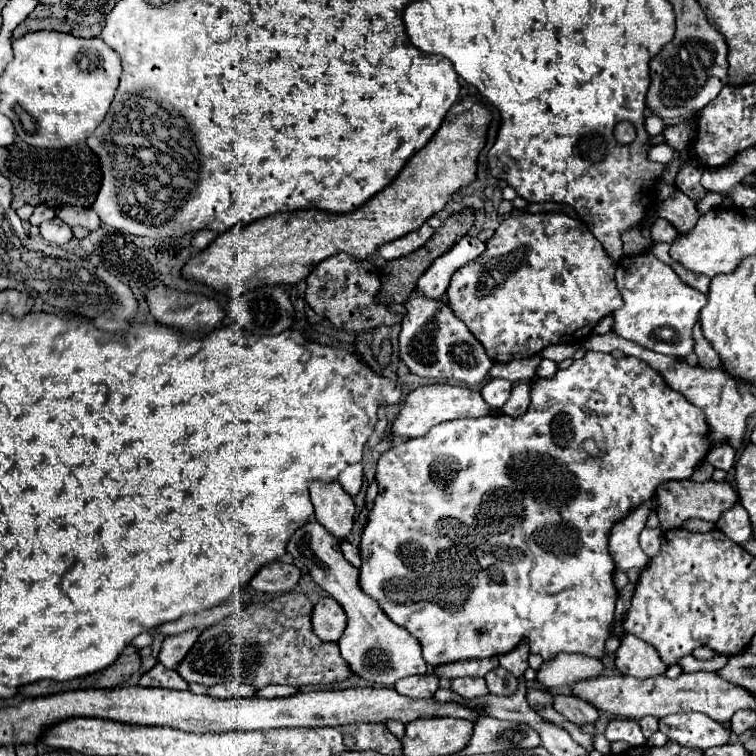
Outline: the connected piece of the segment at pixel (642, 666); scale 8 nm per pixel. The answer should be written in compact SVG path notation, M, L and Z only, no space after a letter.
M635 635L621 637L621 647L617 651L615 663L623 675L631 675L641 681L665 675L667 671L667 665L661 661L657 651L649 643L637 639Z

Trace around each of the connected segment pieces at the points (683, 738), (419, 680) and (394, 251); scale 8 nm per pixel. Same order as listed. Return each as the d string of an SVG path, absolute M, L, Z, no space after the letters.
M675 713L659 719L659 731L681 747L707 751L709 747L725 745L729 729L701 713Z
M419 675L419 677L405 677L395 683L397 693L412 699L429 699L437 691L439 679L435 675Z
M425 223L425 225L421 225L417 231L411 231L411 233L407 233L405 237L399 237L399 239L395 239L395 241L385 243L383 247L379 247L379 255L381 255L383 259L387 259L387 261L405 257L405 255L417 251L419 247L423 247L423 245L429 241L431 235L433 235L433 229Z

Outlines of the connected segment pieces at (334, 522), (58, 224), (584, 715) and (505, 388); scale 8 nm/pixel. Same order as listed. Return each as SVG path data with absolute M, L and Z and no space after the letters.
M311 483L311 501L315 505L315 519L321 523L339 543L343 543L353 531L355 503L335 483Z
M53 217L45 223L39 225L39 231L41 231L41 237L47 241L47 243L53 243L53 245L65 245L73 239L73 231L71 227L61 221L59 217Z
M559 695L555 697L555 711L559 711L561 715L565 715L571 723L585 727L585 725L595 725L599 721L599 711L585 703L583 699L571 697L571 695Z
M489 379L485 383L485 387L481 387L481 395L491 407L501 409L509 399L511 389L513 389L513 383L505 381L505 379Z

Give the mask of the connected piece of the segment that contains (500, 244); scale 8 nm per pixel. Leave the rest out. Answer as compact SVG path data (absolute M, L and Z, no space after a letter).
M521 213L507 217L487 241L485 253L453 273L445 295L455 315L481 341L495 363L533 357L555 343L579 345L605 315L623 307L623 299L615 287L613 259L609 259L585 223L563 213Z

